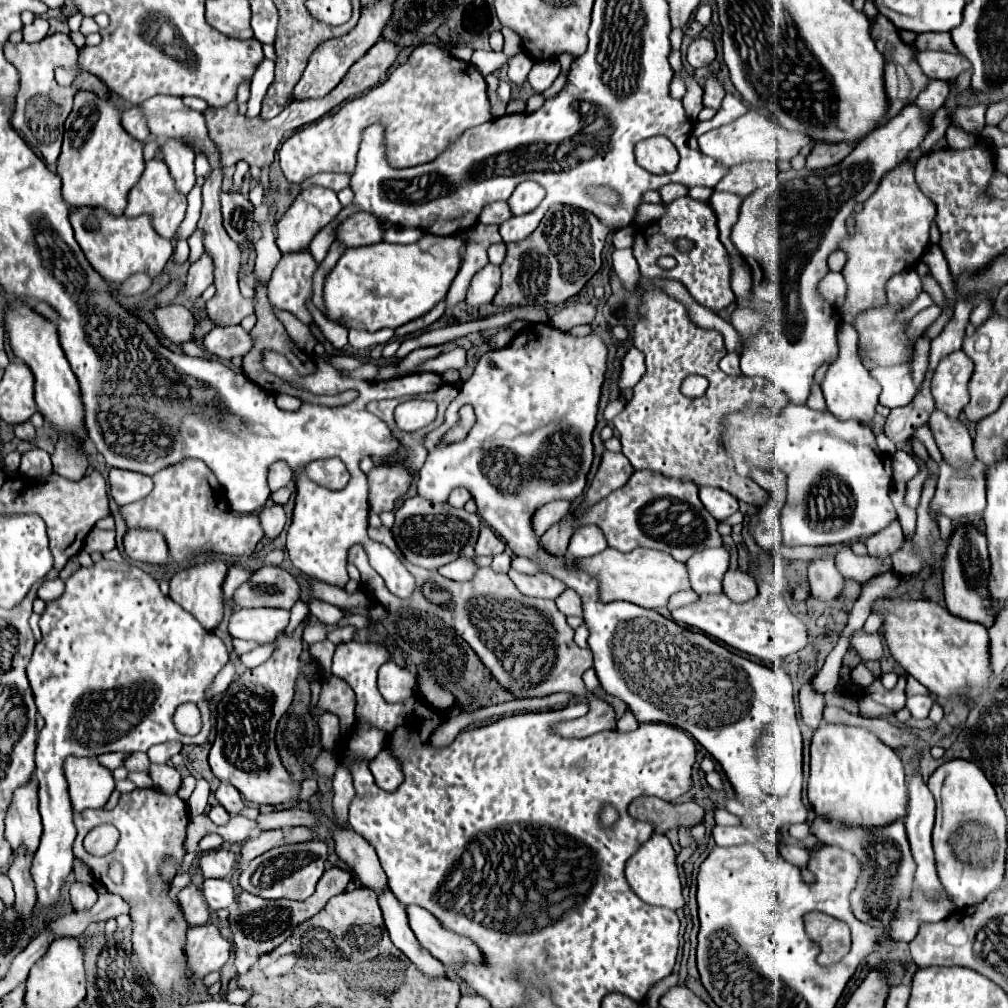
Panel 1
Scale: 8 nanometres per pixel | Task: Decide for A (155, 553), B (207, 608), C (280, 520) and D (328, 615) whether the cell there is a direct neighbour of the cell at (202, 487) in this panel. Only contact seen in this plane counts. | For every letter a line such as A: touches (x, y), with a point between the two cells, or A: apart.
A: touches (159, 532)
B: touches (216, 556)
C: touches (260, 524)
D: apart

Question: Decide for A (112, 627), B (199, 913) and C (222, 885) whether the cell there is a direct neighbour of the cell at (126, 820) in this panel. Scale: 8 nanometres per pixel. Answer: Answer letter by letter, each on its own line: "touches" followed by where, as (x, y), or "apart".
A: touches (76, 835)
B: touches (181, 910)
C: apart

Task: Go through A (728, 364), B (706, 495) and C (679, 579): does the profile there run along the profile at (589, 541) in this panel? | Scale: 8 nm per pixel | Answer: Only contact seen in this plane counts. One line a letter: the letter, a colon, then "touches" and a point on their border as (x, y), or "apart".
A: apart
B: apart
C: touches (594, 554)

